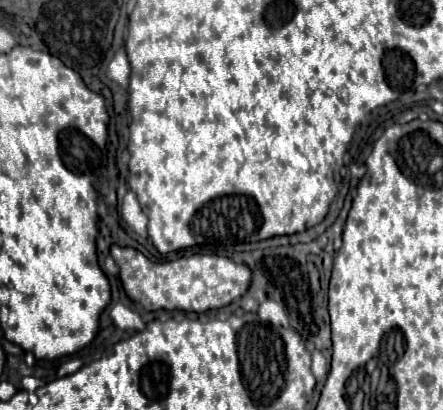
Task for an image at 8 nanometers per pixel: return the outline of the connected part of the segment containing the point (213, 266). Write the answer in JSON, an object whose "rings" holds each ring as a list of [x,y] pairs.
{"rings":[[[112,244],[110,256],[120,268],[120,280],[128,298],[138,302],[144,310],[188,310],[200,314],[222,308],[240,298],[248,290],[252,278],[252,272],[248,272],[246,264],[236,264],[230,258],[212,254],[182,256],[172,262],[150,262],[134,248]]]}

